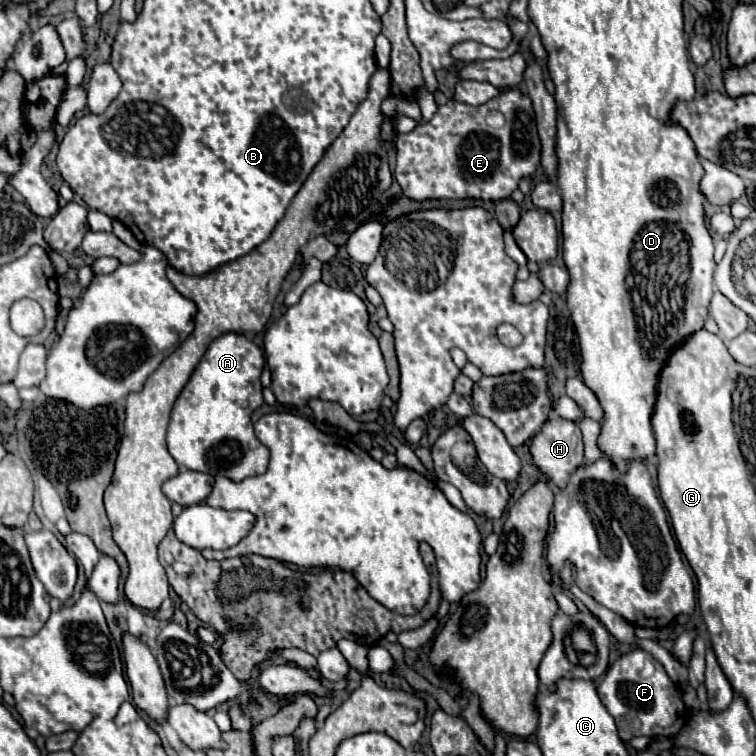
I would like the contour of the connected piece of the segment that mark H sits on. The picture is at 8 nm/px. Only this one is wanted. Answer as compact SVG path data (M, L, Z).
M549 419L541 431L531 439L531 455L535 465L547 473L549 481L557 487L565 487L569 481L569 475L581 465L583 461L583 443L581 443L581 429L577 423L567 419Z

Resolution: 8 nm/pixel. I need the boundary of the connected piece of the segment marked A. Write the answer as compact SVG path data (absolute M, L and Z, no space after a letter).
M225 333L209 345L207 353L201 359L201 365L193 371L187 387L181 391L181 397L177 397L177 403L171 413L171 423L167 431L167 447L173 459L181 467L211 473L211 475L223 475L233 481L261 475L267 469L271 453L255 437L253 425L251 425L251 413L263 405L263 393L261 393L263 387L259 381L263 365L265 365L263 351L241 333Z

